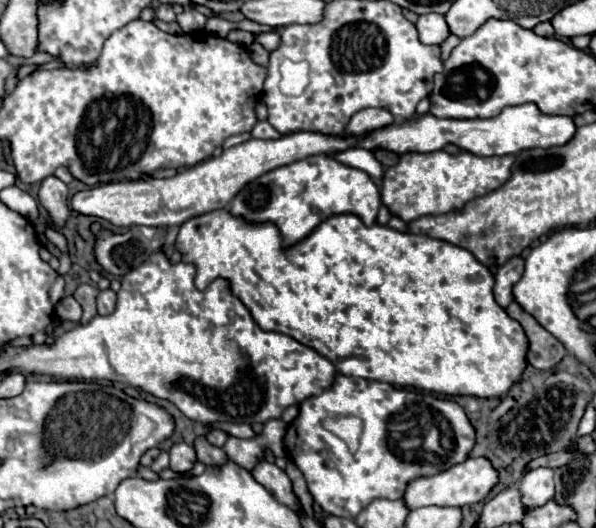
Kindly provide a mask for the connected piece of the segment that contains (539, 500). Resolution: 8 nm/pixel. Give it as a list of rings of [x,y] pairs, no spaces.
[[[551,468],[529,470],[519,480],[519,492],[521,492],[521,504],[525,508],[545,506],[553,498],[553,494],[555,494],[553,470]]]

